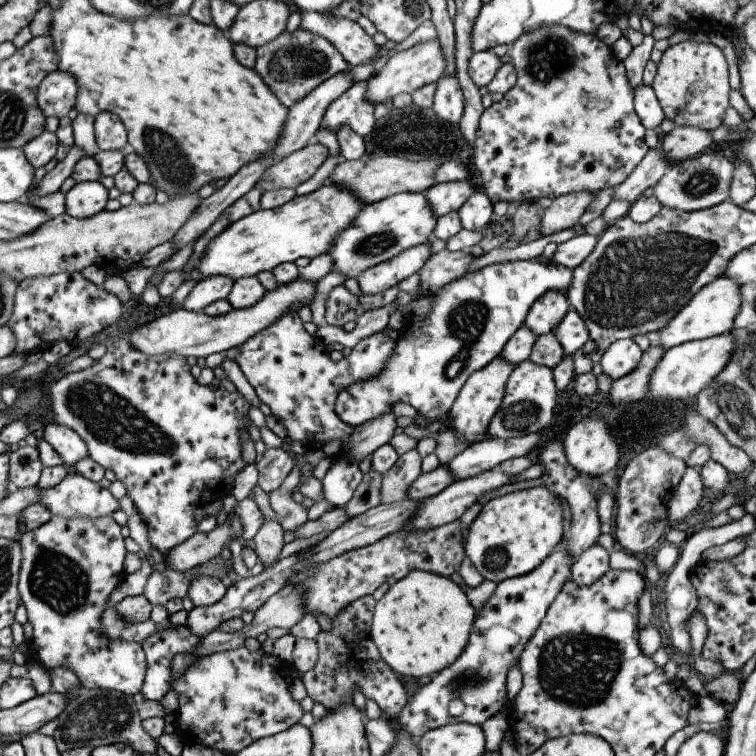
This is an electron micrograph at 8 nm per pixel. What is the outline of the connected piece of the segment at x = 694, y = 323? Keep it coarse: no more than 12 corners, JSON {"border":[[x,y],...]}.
{"border":[[716,277],[657,330],[667,350],[726,334],[739,284]]}

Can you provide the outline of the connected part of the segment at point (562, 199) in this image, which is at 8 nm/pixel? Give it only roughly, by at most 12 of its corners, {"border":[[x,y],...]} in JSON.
{"border":[[595,193],[557,196],[537,224],[540,237],[577,225]]}

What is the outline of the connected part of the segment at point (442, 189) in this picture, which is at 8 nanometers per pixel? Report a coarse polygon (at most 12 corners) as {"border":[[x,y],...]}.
{"border":[[434,183],[423,196],[436,218],[457,211],[475,189]]}

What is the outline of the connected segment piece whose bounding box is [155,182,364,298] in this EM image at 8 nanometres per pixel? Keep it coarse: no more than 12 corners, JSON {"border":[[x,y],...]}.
{"border":[[327,182],[229,224],[187,280],[231,282],[325,254],[364,204]]}

